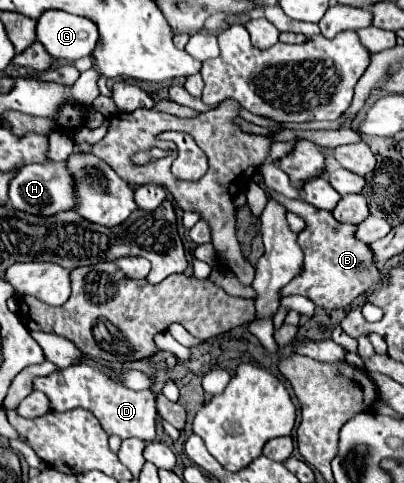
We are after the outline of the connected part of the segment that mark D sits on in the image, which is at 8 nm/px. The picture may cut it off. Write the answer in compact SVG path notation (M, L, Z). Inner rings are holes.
M82 363L68 369L58 369L48 377L38 377L34 381L34 389L46 393L52 411L70 411L74 407L84 407L92 411L100 419L108 435L118 435L122 439L138 437L146 443L156 439L156 395L152 391L134 391L118 385L90 365Z

